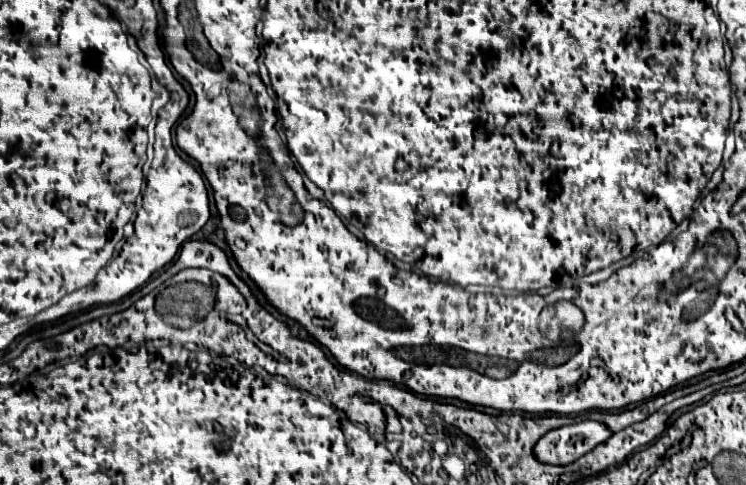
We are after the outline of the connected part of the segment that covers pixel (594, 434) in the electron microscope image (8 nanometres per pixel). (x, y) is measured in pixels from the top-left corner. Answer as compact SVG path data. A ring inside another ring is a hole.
M582 421L576 425L552 429L534 445L534 457L548 465L568 465L592 451L610 435L612 433L596 421Z

